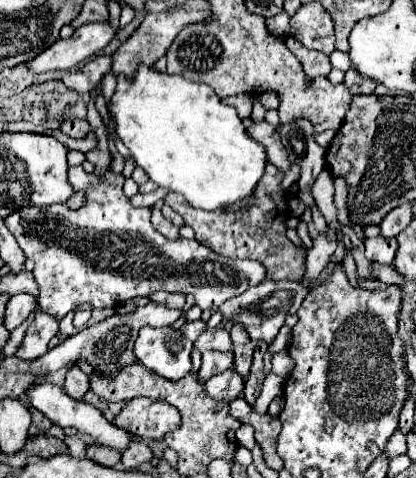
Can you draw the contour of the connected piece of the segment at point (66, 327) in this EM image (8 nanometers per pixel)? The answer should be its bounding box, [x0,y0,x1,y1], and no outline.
[61,310,84,337]

